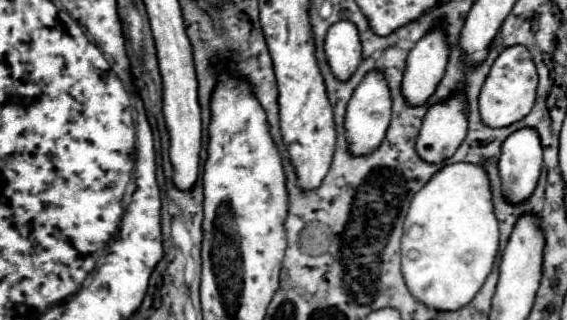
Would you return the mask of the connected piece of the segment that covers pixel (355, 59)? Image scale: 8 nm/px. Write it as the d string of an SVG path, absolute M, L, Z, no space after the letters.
M337 21L325 37L325 55L333 75L347 81L361 63L361 41L357 27L349 21Z

